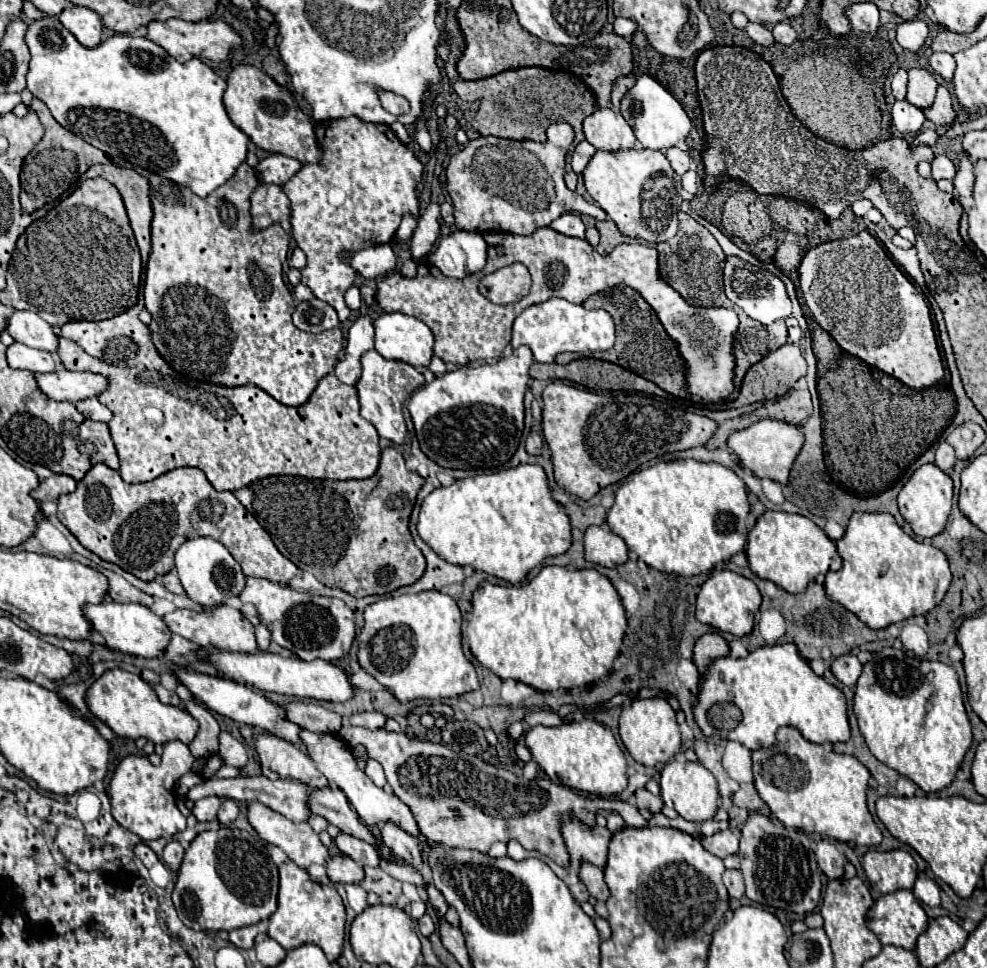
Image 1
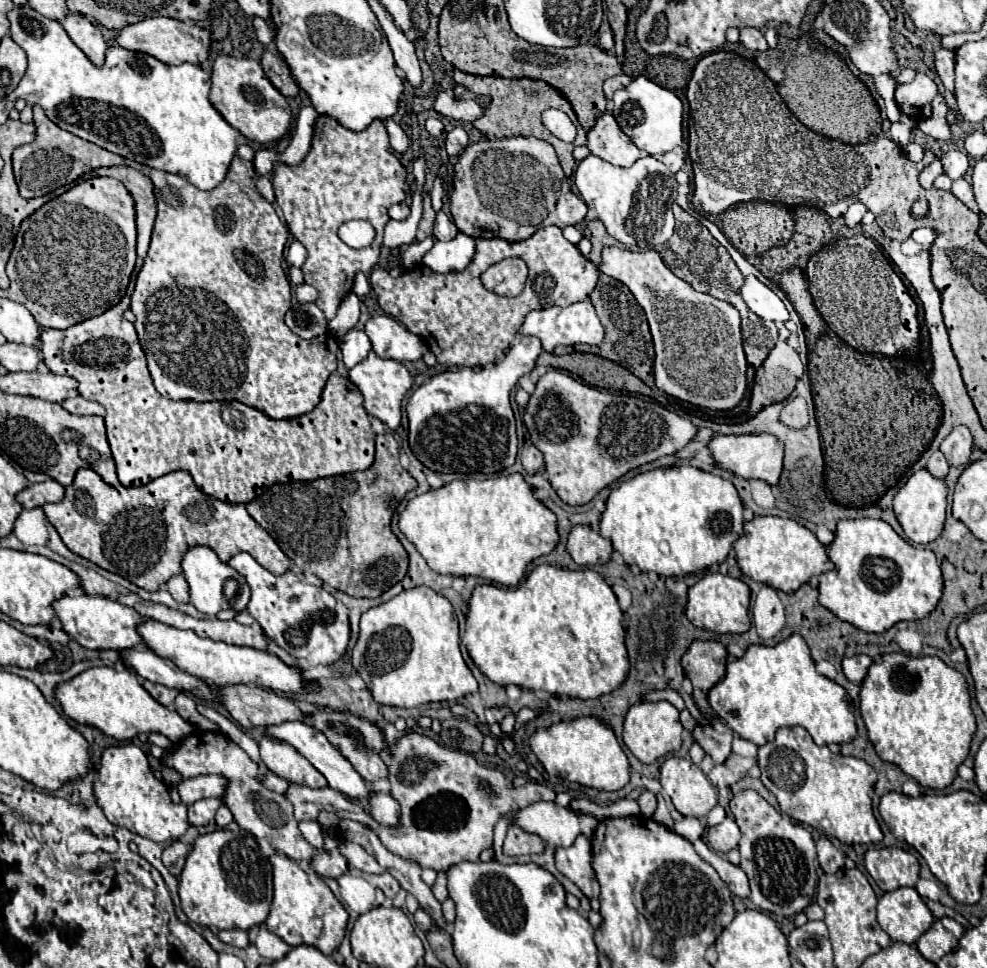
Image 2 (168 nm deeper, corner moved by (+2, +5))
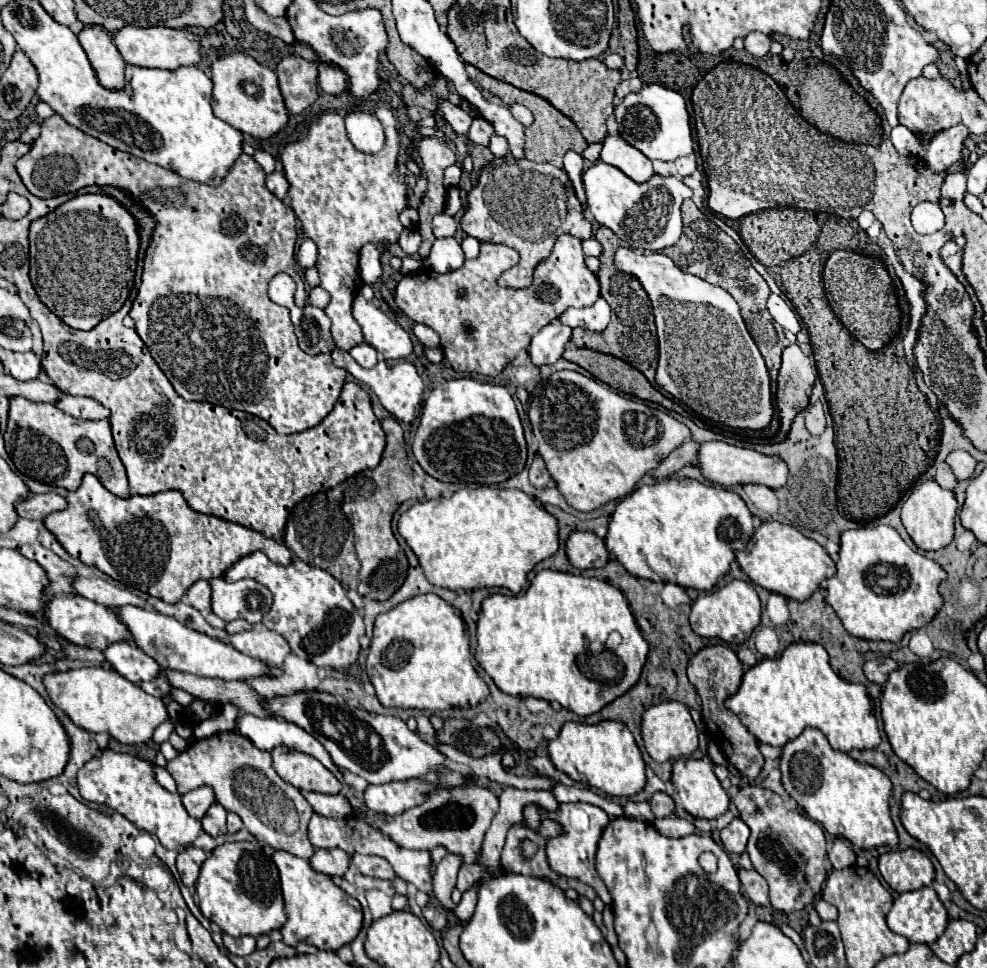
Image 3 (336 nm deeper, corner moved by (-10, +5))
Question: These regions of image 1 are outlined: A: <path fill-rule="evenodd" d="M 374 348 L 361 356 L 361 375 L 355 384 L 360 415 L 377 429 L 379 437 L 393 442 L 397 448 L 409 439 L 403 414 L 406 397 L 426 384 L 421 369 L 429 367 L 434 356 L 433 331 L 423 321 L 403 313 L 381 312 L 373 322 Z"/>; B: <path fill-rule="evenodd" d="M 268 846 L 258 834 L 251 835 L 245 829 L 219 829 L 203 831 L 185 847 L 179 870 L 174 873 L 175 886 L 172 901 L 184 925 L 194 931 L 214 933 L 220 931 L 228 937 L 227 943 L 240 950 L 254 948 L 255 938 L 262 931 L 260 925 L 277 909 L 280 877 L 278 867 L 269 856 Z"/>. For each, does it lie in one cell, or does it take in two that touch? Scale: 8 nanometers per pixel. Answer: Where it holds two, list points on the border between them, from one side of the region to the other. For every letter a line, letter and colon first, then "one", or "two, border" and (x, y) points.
A: two, border (374, 347), (386, 358), (402, 360), (420, 369)
B: two, border (259, 925), (257, 923), (247, 924), (233, 928), (225, 933)

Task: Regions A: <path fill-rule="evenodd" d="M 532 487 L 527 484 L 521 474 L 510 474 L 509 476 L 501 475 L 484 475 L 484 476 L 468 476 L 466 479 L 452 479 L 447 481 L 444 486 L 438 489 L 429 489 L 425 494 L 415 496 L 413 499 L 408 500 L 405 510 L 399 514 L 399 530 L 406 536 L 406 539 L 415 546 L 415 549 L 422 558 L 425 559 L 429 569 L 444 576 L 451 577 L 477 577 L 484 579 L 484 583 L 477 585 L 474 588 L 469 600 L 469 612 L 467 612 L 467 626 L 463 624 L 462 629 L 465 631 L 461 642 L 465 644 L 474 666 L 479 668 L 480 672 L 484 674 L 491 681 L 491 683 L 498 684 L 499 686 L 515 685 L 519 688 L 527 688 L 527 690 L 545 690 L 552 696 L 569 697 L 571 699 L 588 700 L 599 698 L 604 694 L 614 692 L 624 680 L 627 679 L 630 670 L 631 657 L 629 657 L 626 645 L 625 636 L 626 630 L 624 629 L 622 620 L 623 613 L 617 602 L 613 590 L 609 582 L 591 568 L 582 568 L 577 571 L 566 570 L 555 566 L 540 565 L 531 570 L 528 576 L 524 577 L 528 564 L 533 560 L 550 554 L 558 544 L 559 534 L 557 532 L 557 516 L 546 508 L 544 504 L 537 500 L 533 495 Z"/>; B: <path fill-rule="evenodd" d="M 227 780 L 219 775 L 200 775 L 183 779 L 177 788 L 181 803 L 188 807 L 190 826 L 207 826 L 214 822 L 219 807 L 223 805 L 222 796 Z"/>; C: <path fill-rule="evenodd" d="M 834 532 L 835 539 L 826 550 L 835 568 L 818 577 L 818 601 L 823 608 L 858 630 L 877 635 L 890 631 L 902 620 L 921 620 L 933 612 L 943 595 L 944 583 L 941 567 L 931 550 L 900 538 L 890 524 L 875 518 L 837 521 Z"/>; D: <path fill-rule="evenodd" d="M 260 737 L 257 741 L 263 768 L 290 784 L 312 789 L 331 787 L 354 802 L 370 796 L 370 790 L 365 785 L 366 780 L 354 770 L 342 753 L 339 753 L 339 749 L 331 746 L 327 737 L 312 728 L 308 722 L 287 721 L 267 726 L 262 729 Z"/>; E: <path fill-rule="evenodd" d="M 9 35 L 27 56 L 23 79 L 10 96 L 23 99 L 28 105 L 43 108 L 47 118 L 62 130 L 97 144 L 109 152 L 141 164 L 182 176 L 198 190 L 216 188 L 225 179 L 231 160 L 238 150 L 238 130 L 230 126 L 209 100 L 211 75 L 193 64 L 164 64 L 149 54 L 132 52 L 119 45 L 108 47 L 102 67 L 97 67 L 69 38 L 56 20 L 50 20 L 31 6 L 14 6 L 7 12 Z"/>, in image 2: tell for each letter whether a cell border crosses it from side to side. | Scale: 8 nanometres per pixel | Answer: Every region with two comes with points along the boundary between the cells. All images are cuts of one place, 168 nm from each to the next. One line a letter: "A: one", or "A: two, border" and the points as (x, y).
A: two, border (524, 577), (517, 585), (513, 586), (505, 586), (489, 581), (485, 582)
B: two, border (221, 799), (218, 797), (204, 797), (187, 806)
C: one
D: two, border (262, 734), (281, 739), (292, 745), (324, 777), (328, 786)
E: one

